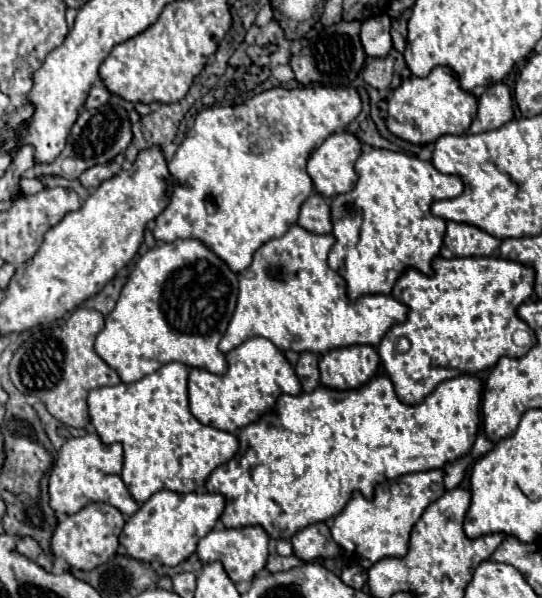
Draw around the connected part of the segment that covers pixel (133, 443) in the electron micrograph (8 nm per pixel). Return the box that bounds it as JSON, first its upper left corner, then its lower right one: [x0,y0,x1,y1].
[89,363,239,503]

